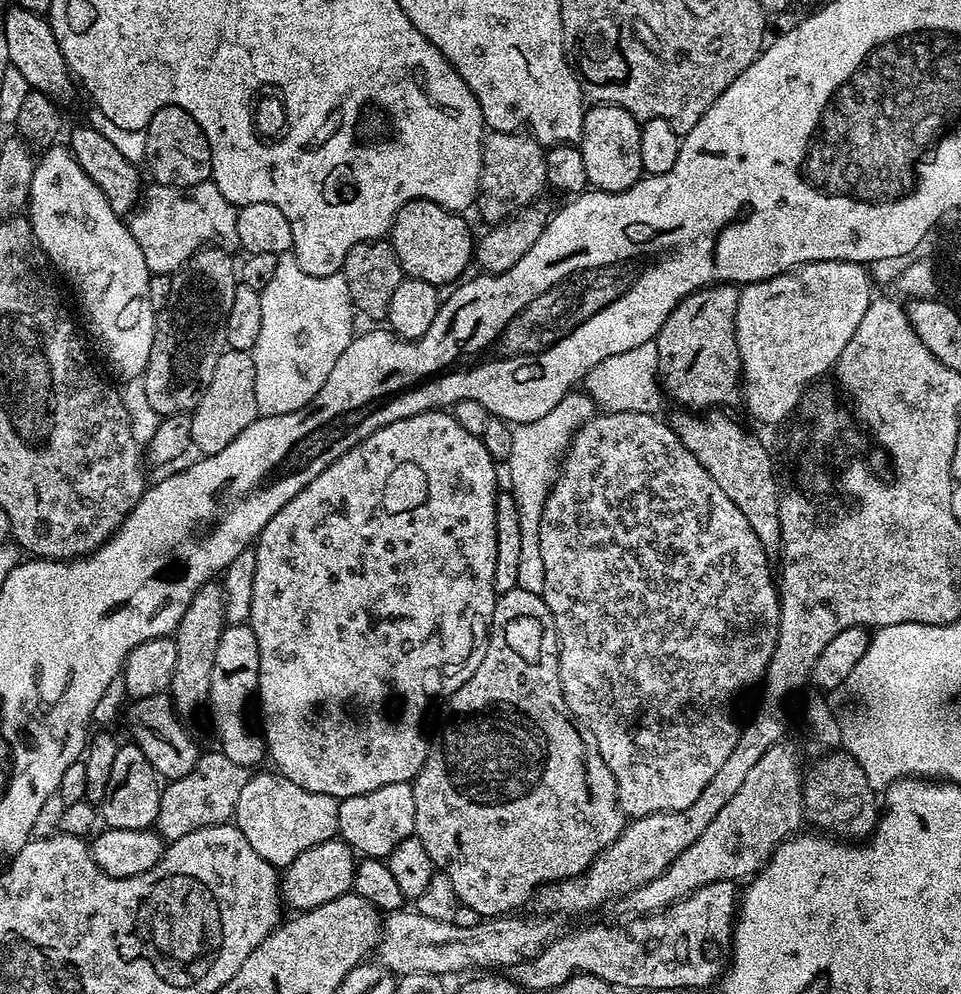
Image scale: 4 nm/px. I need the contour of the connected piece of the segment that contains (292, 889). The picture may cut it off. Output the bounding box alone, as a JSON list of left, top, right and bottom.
[280,838,358,913]

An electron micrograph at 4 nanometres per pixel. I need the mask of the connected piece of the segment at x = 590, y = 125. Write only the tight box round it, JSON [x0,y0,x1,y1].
[578,103,644,192]

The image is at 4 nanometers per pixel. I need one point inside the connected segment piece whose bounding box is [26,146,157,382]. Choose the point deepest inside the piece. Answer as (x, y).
(84, 238)

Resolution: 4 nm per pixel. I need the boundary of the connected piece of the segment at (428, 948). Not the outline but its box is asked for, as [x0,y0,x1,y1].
[374,910,557,978]

